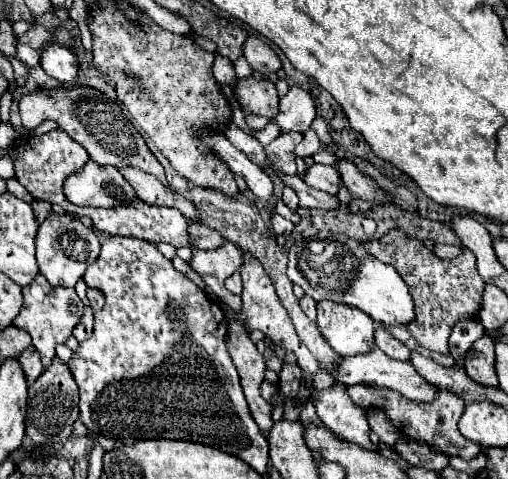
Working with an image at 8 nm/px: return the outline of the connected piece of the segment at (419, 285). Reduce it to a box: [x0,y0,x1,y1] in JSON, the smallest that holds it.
[361,229,485,355]

